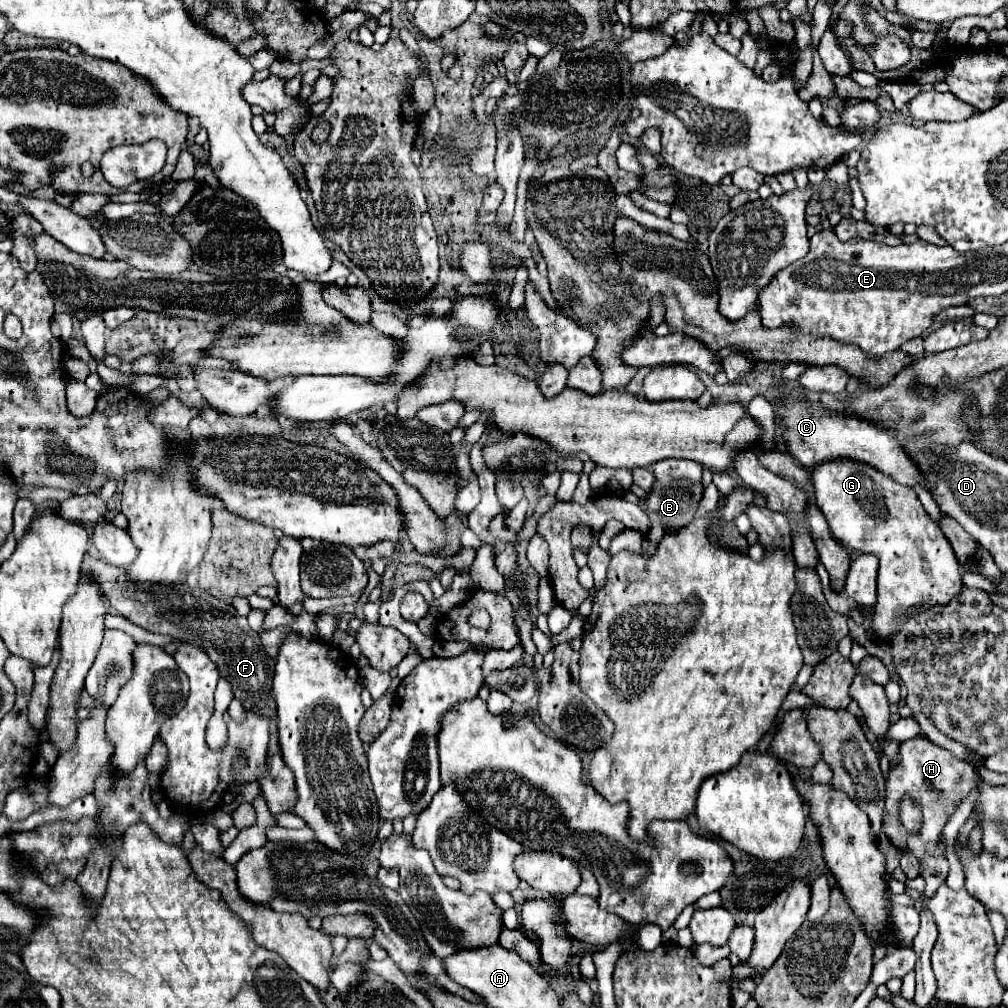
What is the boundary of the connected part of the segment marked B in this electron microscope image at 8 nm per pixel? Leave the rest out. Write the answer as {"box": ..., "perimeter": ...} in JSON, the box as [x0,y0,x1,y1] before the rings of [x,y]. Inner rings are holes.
{"box":[633,460,703,542],"perimeter":[[[661,460],[661,464],[653,464],[651,468],[653,468],[653,472],[649,468],[633,468],[633,480],[645,492],[649,492],[649,488],[653,486],[653,490],[647,496],[645,512],[651,520],[649,540],[659,542],[665,532],[677,532],[693,520],[697,504],[703,494],[703,486],[701,486],[703,466],[693,464],[691,460]],[[653,474],[655,474],[655,484],[653,484]],[[681,482],[691,482],[691,484],[681,484]]]}

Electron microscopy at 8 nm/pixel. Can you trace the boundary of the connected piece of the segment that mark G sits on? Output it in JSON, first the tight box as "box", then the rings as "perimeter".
{"box":[811,460,961,638],"perimeter":[[[825,460],[825,464],[815,464],[811,480],[815,502],[825,514],[835,540],[845,548],[875,554],[881,560],[877,604],[871,622],[871,630],[879,638],[887,638],[901,628],[905,614],[949,604],[961,592],[961,564],[937,522],[923,510],[913,488],[905,488],[891,476],[857,460]]]}

